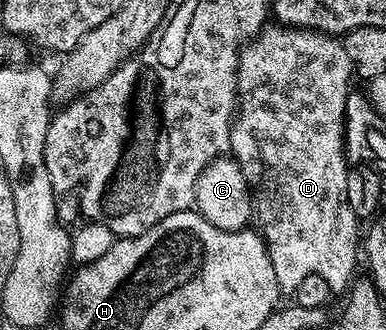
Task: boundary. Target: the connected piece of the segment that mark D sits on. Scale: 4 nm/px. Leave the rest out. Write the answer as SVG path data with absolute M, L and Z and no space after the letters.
M286 26L264 27L253 40L248 40L239 50L239 69L237 70L237 111L235 123L231 126L230 155L247 174L247 183L253 193L253 212L257 217L261 235L267 241L267 253L277 266L283 264L308 264L306 267L313 274L321 274L329 282L333 294L346 293L356 279L355 259L361 256L361 221L349 210L349 198L345 194L345 182L349 171L347 150L343 143L343 134L347 122L347 96L353 91L353 73L349 54L345 54L342 39L328 36L326 32L312 32L309 28L288 28Z

